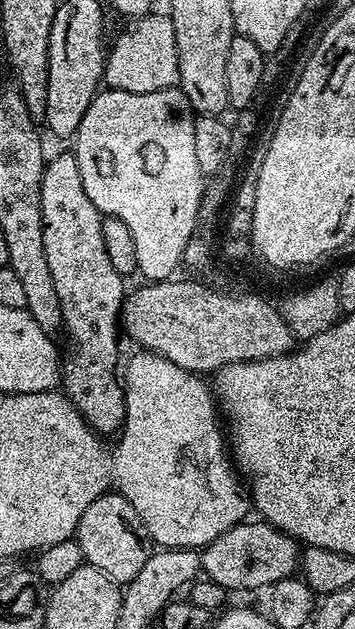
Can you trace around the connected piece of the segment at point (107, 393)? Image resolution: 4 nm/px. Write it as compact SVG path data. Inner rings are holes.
M75 151L60 152L56 157L49 159L44 166L44 177L42 178L42 190L40 191L40 201L42 202L42 242L46 246L46 262L50 262L50 275L54 277L54 290L58 290L58 302L62 306L62 318L64 319L63 331L68 332L68 344L72 349L63 357L62 360L62 392L68 397L68 401L78 409L80 416L87 424L92 427L93 432L101 437L108 438L113 434L119 433L124 426L124 410L126 407L126 388L116 377L116 359L120 356L120 336L122 337L122 313L124 311L124 297L126 295L125 277L114 270L110 257L106 254L106 245L102 242L102 214L90 202L86 190L82 186L82 174L78 174L78 162L76 161Z

